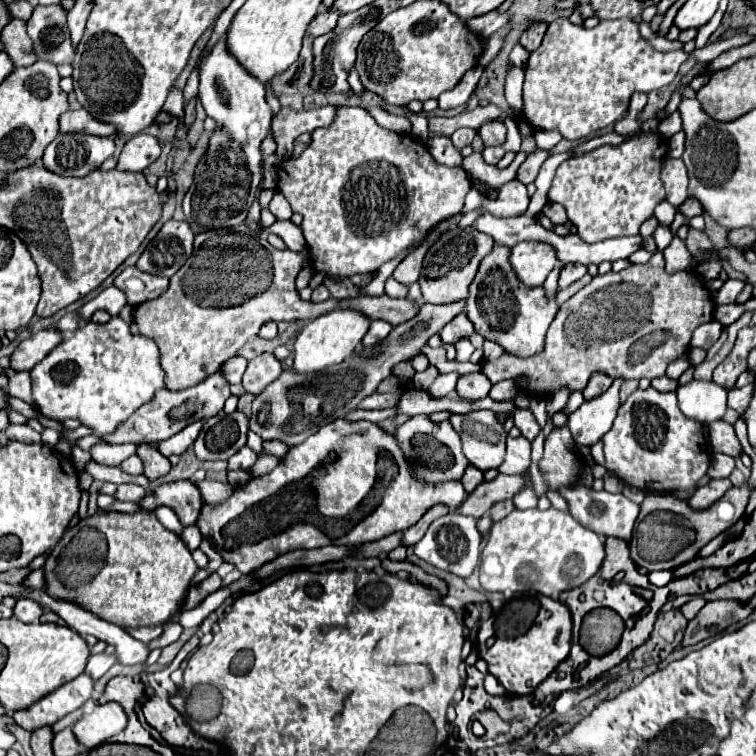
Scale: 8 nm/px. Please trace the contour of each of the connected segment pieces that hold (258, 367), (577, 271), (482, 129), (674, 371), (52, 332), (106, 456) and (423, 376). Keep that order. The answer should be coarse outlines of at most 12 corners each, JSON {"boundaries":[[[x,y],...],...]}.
{"boundaries":[[[272,353],[248,361],[242,385],[260,395],[284,373]],[[564,265],[558,285],[566,289],[586,275],[584,265]],[[486,121],[478,127],[484,145],[504,143],[506,125]],[[684,357],[668,365],[666,375],[678,379],[690,363]],[[54,327],[24,339],[10,357],[12,371],[30,371],[58,343]],[[94,445],[92,459],[102,465],[120,465],[138,445]],[[430,365],[412,377],[416,389],[428,389],[438,377],[438,369]]]}

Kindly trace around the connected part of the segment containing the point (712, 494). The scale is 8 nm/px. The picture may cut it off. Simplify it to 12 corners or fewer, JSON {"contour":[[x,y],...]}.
{"contour":[[714,479],[690,497],[696,509],[712,505],[730,487],[730,479]]}

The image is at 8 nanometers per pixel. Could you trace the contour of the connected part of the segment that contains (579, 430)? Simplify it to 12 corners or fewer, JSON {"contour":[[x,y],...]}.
{"contour":[[620,385],[584,401],[568,415],[578,445],[590,447],[610,431]]}

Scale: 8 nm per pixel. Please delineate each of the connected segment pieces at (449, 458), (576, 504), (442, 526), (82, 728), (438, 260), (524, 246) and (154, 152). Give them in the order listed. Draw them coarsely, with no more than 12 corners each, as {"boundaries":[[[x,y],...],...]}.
{"boundaries":[[[414,415],[394,433],[422,483],[468,467],[450,421]],[[576,483],[570,515],[598,535],[630,541],[640,505]],[[436,519],[414,545],[426,563],[466,579],[480,563],[476,519]],[[120,703],[96,705],[72,729],[86,749],[122,733]],[[446,231],[424,257],[426,303],[464,299],[494,239]],[[522,241],[510,263],[526,287],[540,287],[556,265],[546,243]],[[134,135],[118,157],[118,171],[140,173],[162,153],[154,135]]]}

